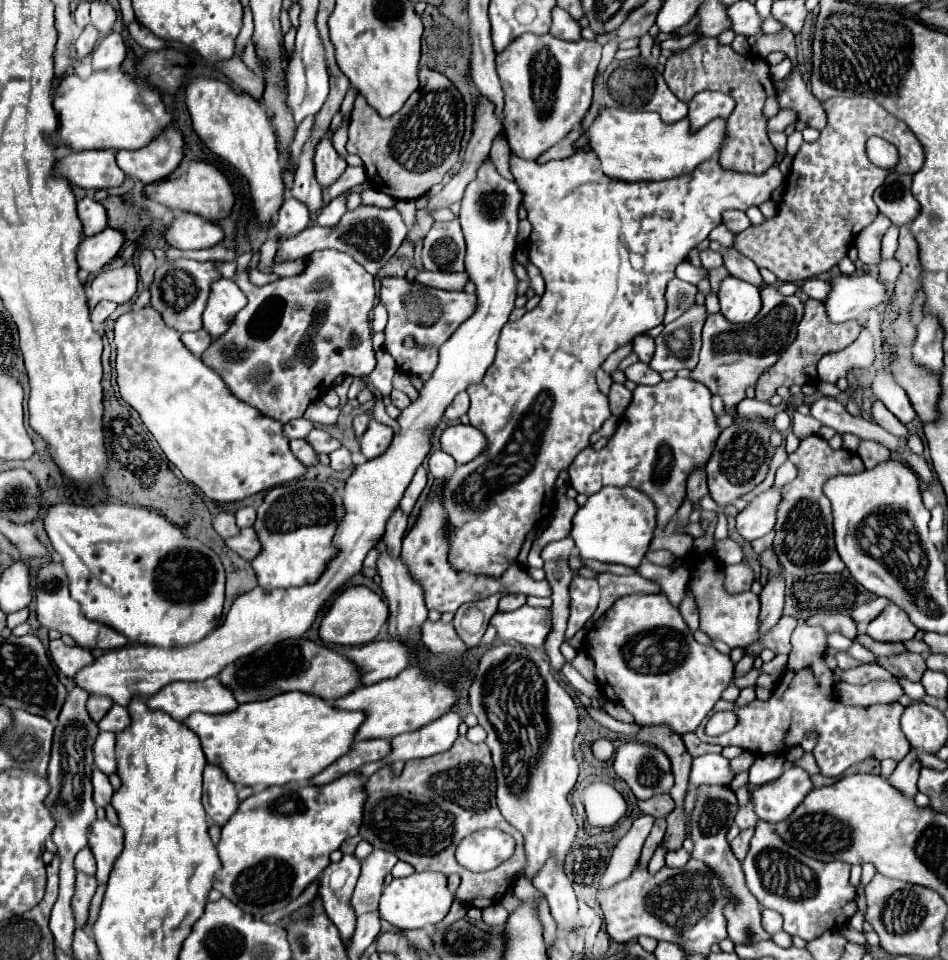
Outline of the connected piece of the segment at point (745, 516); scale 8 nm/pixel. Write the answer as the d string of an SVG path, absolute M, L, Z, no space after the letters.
M770 488L756 496L738 516L736 516L736 530L738 534L752 542L756 538L766 536L776 524L776 504L780 502L780 490Z

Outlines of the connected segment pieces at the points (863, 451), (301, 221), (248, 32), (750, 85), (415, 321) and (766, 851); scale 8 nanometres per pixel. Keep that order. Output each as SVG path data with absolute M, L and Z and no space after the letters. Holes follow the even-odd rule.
M860 440L856 454L862 458L866 468L874 468L876 464L890 458L890 450L878 442L872 442L872 440Z
M288 198L278 214L278 222L276 222L276 234L280 238L288 238L288 236L296 236L296 232L302 232L308 224L308 206L302 204L296 198Z
M246 6L244 8L244 18L242 18L242 30L240 30L240 34L238 34L238 40L236 40L236 56L238 58L242 58L242 48L250 42L250 38L252 38L252 32L254 32L254 20L252 20L252 12L250 12L250 8Z
M700 38L690 48L674 50L674 54L668 56L664 68L664 80L670 92L682 102L692 100L694 94L702 90L718 90L736 100L736 108L728 118L726 136L720 150L720 164L724 168L762 174L776 162L774 146L770 144L768 134L764 132L766 118L762 116L766 98L776 96L776 88L774 82L770 80L766 60L742 56L734 52L730 46L720 44L716 38Z
M384 278L378 296L380 296L380 302L384 302L384 306L388 310L388 324L384 330L386 332L384 348L394 356L398 370L402 370L406 374L424 374L424 372L430 374L436 368L438 348L478 308L476 294L424 288L422 284L408 282L404 278ZM436 298L438 298L438 308L440 308L438 314L436 314ZM406 336L412 336L416 342L416 346L412 350L402 346L402 340Z
M758 820L756 832L750 840L750 850L742 862L746 886L756 900L784 918L784 932L800 936L806 942L822 936L828 930L844 928L856 914L856 890L850 884L850 864L820 862L804 856L796 848L784 844L774 832L772 824Z

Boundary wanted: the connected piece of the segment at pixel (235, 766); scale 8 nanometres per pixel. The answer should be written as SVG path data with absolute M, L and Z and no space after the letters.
M302 692L278 694L262 702L240 704L236 710L226 714L202 714L196 712L184 720L184 726L196 732L202 740L202 750L208 764L216 764L224 770L228 780L236 786L282 786L288 782L310 780L316 772L322 772L332 760L348 752L356 738L356 728L362 724L364 714L344 712L332 708L330 702L322 698L308 696Z

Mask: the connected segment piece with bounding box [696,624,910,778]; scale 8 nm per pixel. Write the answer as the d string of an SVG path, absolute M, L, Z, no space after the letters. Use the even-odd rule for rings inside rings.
M798 626L792 634L792 646L794 650L790 652L788 658L788 670L784 672L784 676L778 680L772 698L768 702L760 702L760 700L752 700L746 706L738 706L736 702L726 702L720 700L716 702L712 711L701 722L700 728L696 730L696 736L702 742L708 744L720 744L720 746L738 746L742 750L754 752L754 754L782 754L784 750L788 750L790 746L800 744L804 732L808 730L816 730L818 732L818 744L814 748L814 758L816 764L820 766L820 772L824 776L834 776L838 778L846 768L850 768L856 762L862 762L866 758L876 758L878 762L882 762L884 758L892 758L894 762L900 762L908 752L910 752L910 744L906 740L906 736L900 730L900 716L904 712L902 704L874 704L868 708L856 708L856 706L844 706L842 702L836 700L836 692L830 686L832 684L832 672L826 668L824 664L824 648L826 648L826 632L822 628L816 626ZM720 710L732 710L734 714L738 714L738 724L736 728L732 728L726 734L720 734L716 738L710 738L704 734L705 726L712 714L720 712Z

